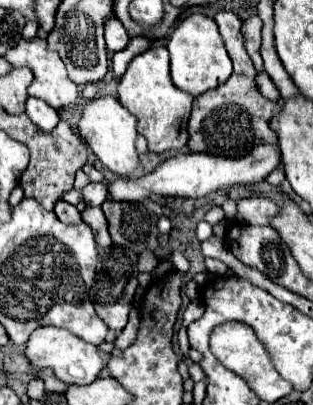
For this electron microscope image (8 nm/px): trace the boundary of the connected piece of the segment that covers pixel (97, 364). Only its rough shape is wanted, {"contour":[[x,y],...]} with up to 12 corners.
{"contour":[[60,327],[26,341],[32,369],[52,369],[66,385],[92,383],[104,361]]}

